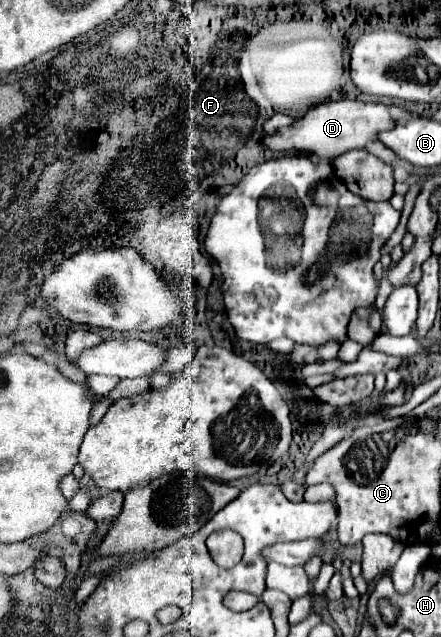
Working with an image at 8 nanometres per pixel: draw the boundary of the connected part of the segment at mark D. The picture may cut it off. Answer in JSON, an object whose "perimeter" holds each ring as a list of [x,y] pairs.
{"perimeter":[[[339,100],[339,102],[323,102],[311,108],[303,118],[295,124],[281,128],[277,134],[265,136],[265,144],[273,150],[307,150],[317,158],[335,158],[355,148],[363,148],[371,138],[377,138],[379,132],[391,130],[395,126],[395,118],[389,114],[387,104],[365,104],[357,100]]]}

